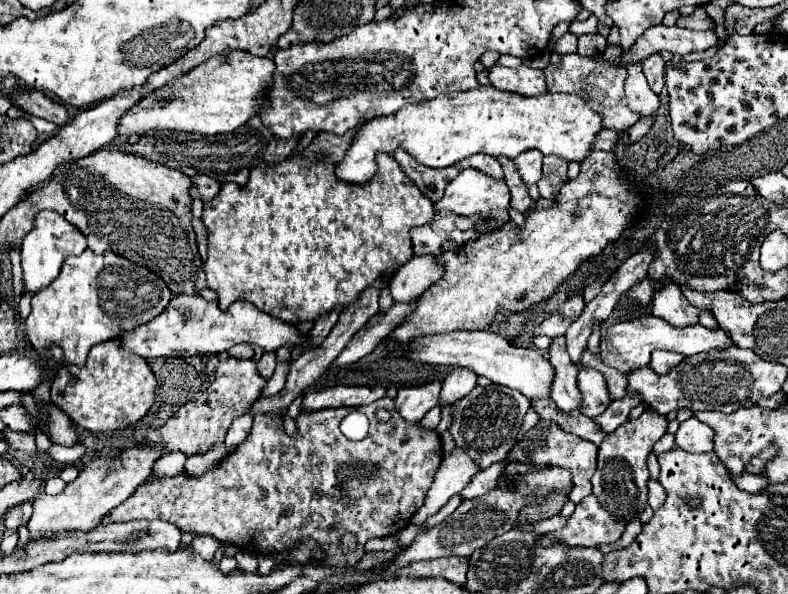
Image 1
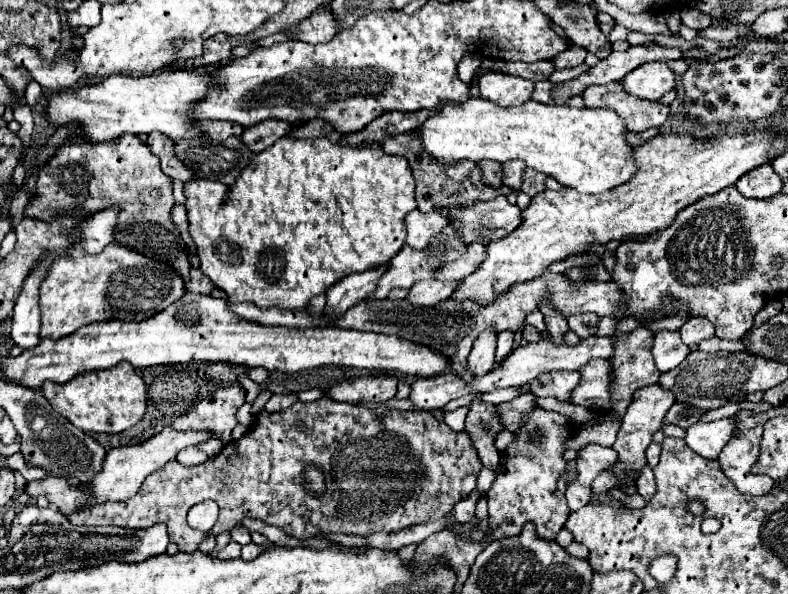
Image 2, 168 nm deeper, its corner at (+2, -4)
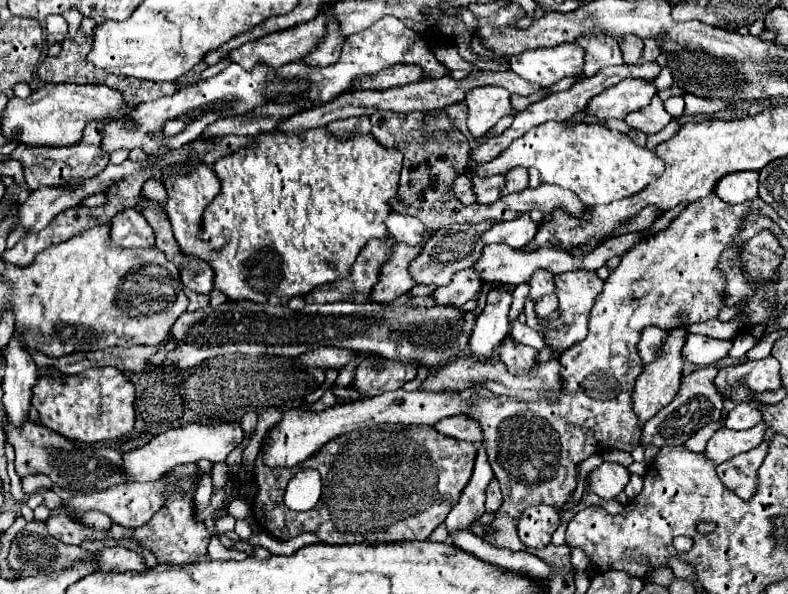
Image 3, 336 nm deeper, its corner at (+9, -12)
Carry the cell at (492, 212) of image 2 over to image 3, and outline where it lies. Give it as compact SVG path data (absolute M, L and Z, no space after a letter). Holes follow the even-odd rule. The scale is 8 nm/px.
M521 214L511 222L495 224L489 232L483 234L483 242L485 244L505 242L515 250L523 250L525 244L529 244L529 240L533 240L533 236L537 234L537 224L541 222L533 222L529 214Z

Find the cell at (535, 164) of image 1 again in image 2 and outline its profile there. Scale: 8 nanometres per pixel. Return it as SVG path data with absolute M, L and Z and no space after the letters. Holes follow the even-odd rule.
M512 160L512 162L506 162L504 164L504 186L510 186L512 190L520 192L520 184L522 184L522 178L524 178L524 168L526 164L522 160Z

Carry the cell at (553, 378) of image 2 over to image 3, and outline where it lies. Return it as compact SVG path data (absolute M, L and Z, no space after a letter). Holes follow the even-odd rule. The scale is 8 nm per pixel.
M511 334L505 336L503 344L499 344L499 360L509 368L511 374L525 374L529 368L535 366L537 350L531 346L517 344Z

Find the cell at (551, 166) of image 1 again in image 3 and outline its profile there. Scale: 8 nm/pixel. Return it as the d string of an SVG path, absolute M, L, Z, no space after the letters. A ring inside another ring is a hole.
M511 168L507 174L505 174L505 184L501 188L501 196L507 196L507 194L513 194L513 192L521 192L527 188L527 170L525 168Z

